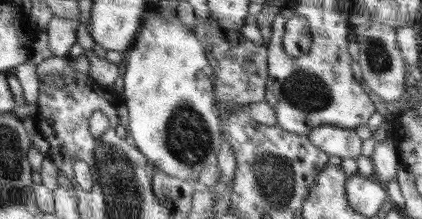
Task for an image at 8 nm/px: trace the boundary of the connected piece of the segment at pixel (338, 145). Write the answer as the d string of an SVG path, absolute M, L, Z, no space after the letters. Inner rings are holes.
M321 125L308 134L313 146L329 155L339 158L357 158L361 154L362 138L356 129L348 129L335 125Z

